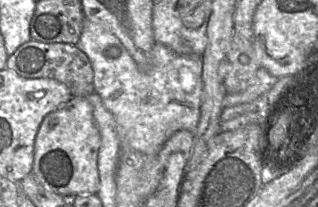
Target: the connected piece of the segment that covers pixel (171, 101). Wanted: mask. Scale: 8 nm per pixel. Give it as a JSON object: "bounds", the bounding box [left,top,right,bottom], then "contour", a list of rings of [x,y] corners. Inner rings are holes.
{"bounds":[76,18,201,155],"contour":[[[86,18],[76,46],[90,61],[94,93],[100,96],[103,105],[116,121],[120,149],[132,148],[146,155],[156,155],[176,132],[194,132],[200,116],[201,57],[177,54],[168,47],[154,42],[150,68],[140,70],[113,33]],[[111,46],[116,46],[121,51],[116,59],[106,56],[106,50]]]}

